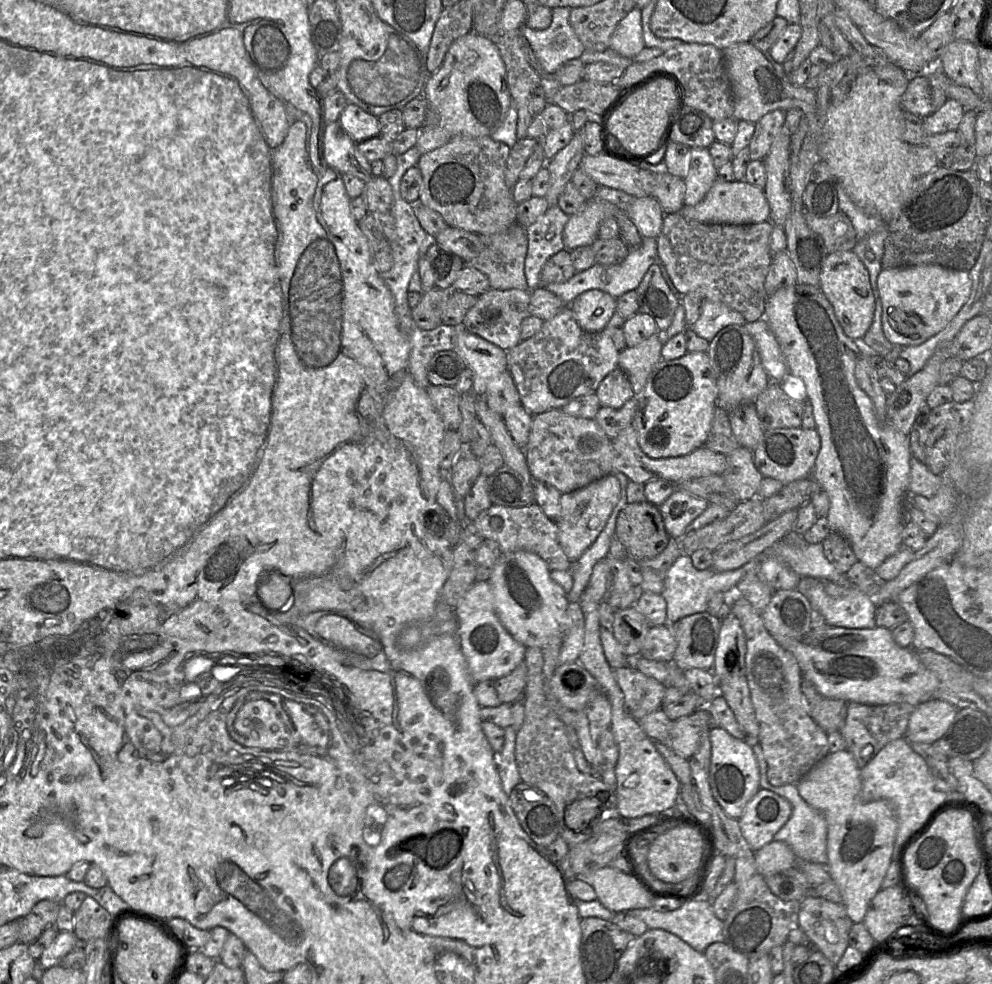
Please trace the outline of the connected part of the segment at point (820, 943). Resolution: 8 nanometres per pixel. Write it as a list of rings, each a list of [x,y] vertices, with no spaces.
[[[807,896],[800,905],[798,925],[813,947],[822,952],[836,966],[849,946],[848,937],[853,925],[842,904],[833,903],[816,896]]]

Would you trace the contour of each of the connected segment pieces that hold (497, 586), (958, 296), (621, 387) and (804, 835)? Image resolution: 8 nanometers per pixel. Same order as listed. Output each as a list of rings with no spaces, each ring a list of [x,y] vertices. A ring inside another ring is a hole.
[[[525,550],[502,552],[488,580],[497,616],[503,626],[527,647],[544,649],[562,644],[568,628],[568,599],[550,577],[547,563]]]
[[[936,264],[883,269],[877,280],[882,303],[882,326],[894,346],[917,346],[942,331],[969,299],[972,280],[969,272]]]
[[[617,367],[600,383],[596,390],[601,407],[620,408],[636,395],[627,374]]]
[[[750,741],[756,756],[760,771],[760,789],[766,789],[782,796],[792,805],[792,815],[787,823],[775,834],[773,841],[785,842],[804,861],[827,863],[827,822],[824,816],[812,808],[799,794],[797,785],[772,786],[767,779],[768,765],[764,753],[757,741]]]

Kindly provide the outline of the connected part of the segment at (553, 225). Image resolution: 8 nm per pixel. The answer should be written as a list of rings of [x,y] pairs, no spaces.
[[[555,204],[526,228],[528,249],[524,272],[529,290],[540,286],[541,271],[545,263],[565,249],[563,230],[569,218],[569,215]]]

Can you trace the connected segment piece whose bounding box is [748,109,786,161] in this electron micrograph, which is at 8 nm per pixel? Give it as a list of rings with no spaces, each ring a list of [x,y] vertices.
[[[774,110],[755,123],[755,131],[748,146],[750,159],[763,160],[786,121],[786,110]]]

